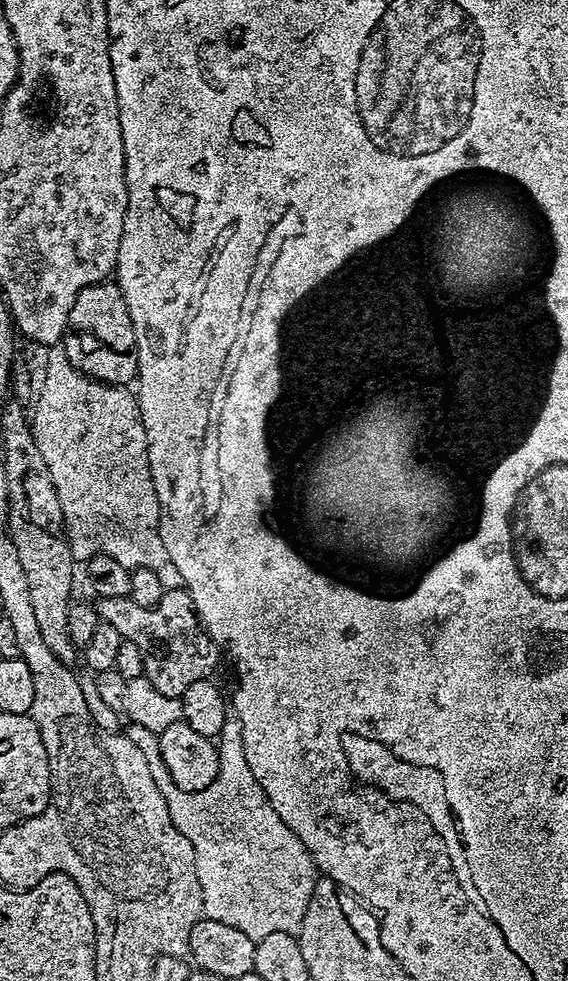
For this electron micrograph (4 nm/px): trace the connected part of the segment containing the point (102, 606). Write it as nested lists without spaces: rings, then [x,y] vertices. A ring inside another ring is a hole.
[[[187,588],[165,590],[153,608],[140,606],[131,596],[100,598],[94,607],[103,623],[114,626],[120,636],[142,650],[143,675],[160,693],[178,698],[186,694],[186,689],[194,682],[207,680],[213,675],[218,645],[215,640],[206,638]]]

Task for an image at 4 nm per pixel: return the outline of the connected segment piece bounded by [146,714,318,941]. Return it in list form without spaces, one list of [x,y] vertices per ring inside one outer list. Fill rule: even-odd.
[[[230,714],[226,722],[222,722],[222,730],[218,737],[218,774],[210,786],[200,792],[183,792],[174,786],[170,774],[162,760],[156,760],[156,748],[152,748],[152,756],[148,756],[146,766],[150,766],[150,774],[154,777],[154,786],[158,786],[162,798],[166,798],[166,806],[170,810],[170,818],[186,838],[190,838],[190,846],[194,846],[194,862],[198,874],[198,886],[202,886],[203,919],[214,922],[226,922],[226,926],[234,926],[234,930],[242,930],[246,938],[261,940],[266,934],[279,932],[299,933],[302,918],[306,918],[306,906],[310,906],[310,894],[314,894],[314,886],[318,879],[318,869],[310,850],[302,846],[302,838],[278,818],[274,806],[270,806],[270,798],[258,786],[258,778],[250,766],[246,766],[246,746],[242,746],[242,722],[238,722],[235,714]]]

